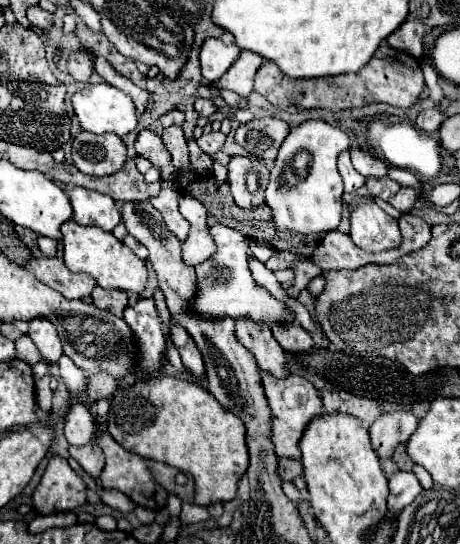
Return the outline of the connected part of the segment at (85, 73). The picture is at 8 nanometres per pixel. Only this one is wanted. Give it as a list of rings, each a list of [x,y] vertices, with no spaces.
[[[80,49],[68,55],[68,73],[78,83],[86,83],[94,75],[94,53]]]

